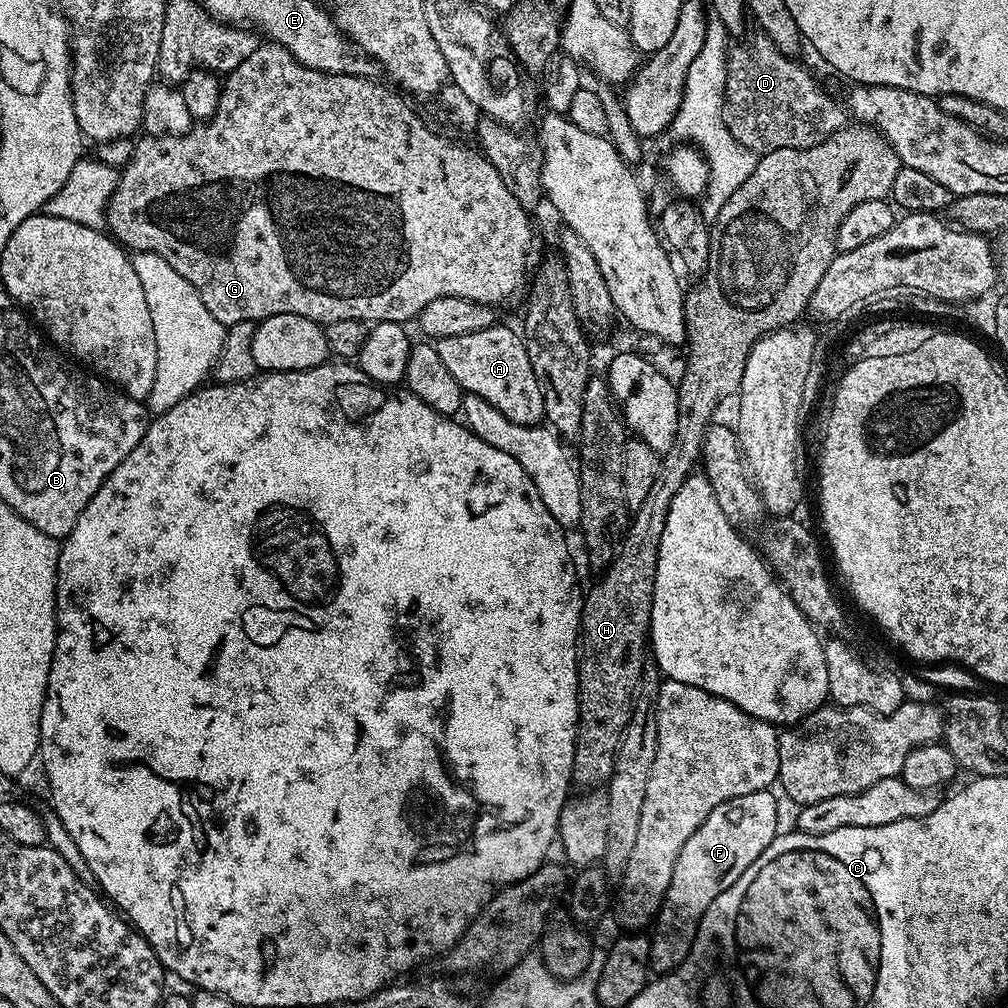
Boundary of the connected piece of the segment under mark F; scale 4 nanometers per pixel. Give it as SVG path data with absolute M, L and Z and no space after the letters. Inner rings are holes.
M765 790L730 798L714 806L710 818L690 834L686 846L682 846L682 854L678 854L678 862L674 862L674 878L670 878L670 886L654 921L657 936L653 935L650 940L653 973L670 972L683 964L692 950L702 918L706 910L710 910L710 902L714 902L722 890L734 886L734 882L742 878L746 866L750 866L750 862L754 862L754 858L758 858L778 835L776 823L780 820L780 808L774 793Z

